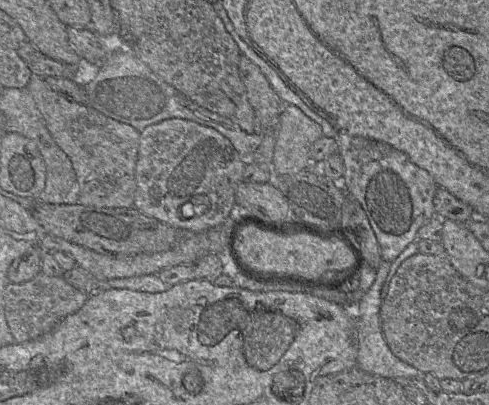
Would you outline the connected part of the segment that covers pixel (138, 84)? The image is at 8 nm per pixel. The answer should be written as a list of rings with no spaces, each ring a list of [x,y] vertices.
[[[119,34],[111,36],[109,53],[97,76],[84,89],[88,96],[88,105],[102,114],[119,122],[133,126],[141,132],[148,125],[171,118],[191,120],[204,126],[212,127],[225,136],[247,161],[260,145],[263,135],[247,133],[227,117],[211,112],[199,106],[170,84],[157,76],[132,51],[113,50],[112,44],[122,43]]]

